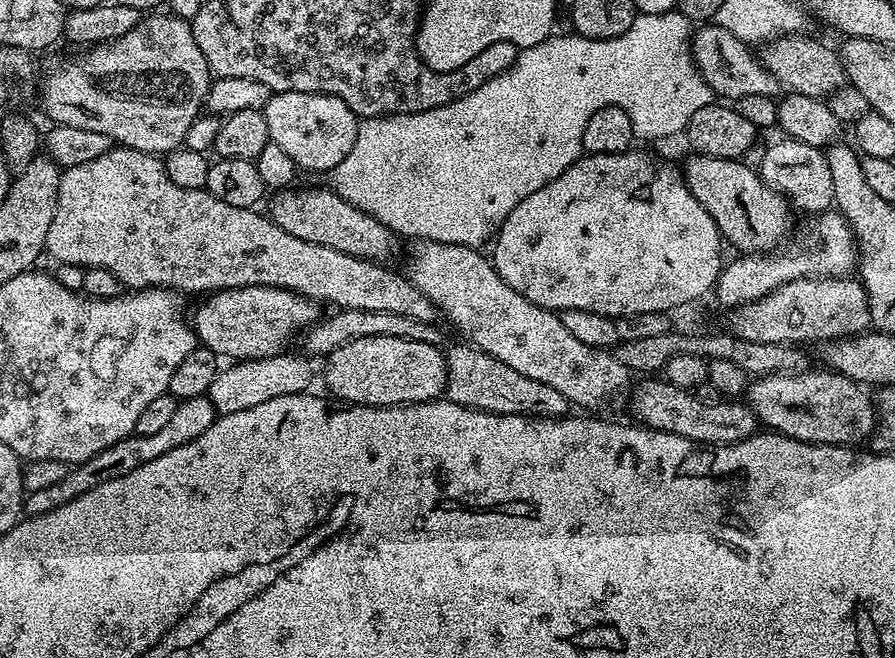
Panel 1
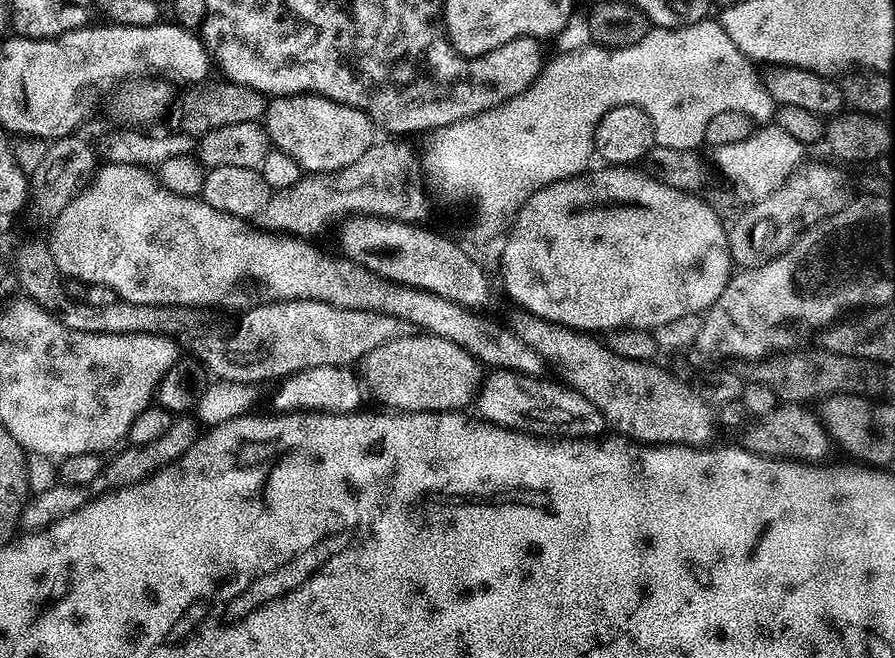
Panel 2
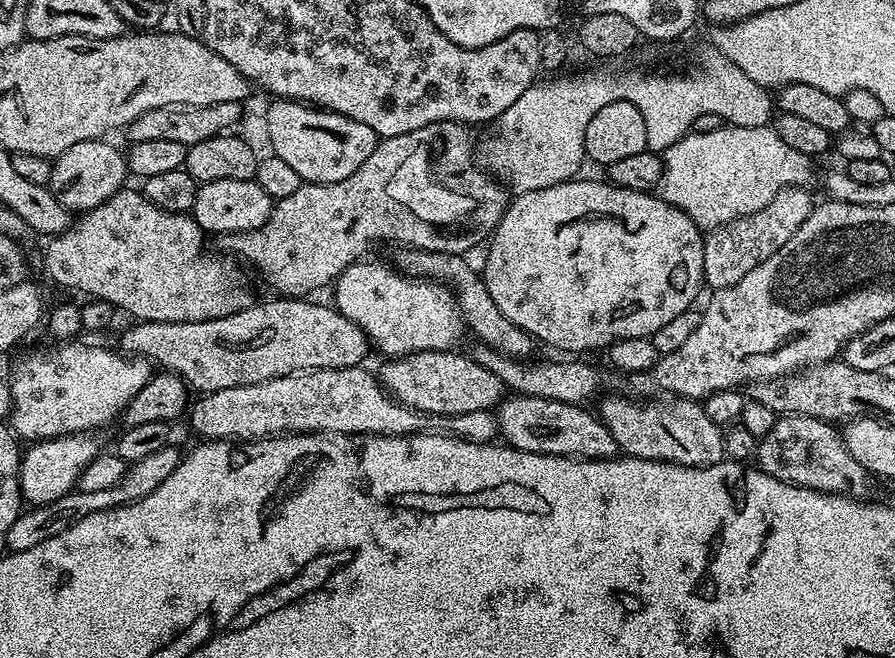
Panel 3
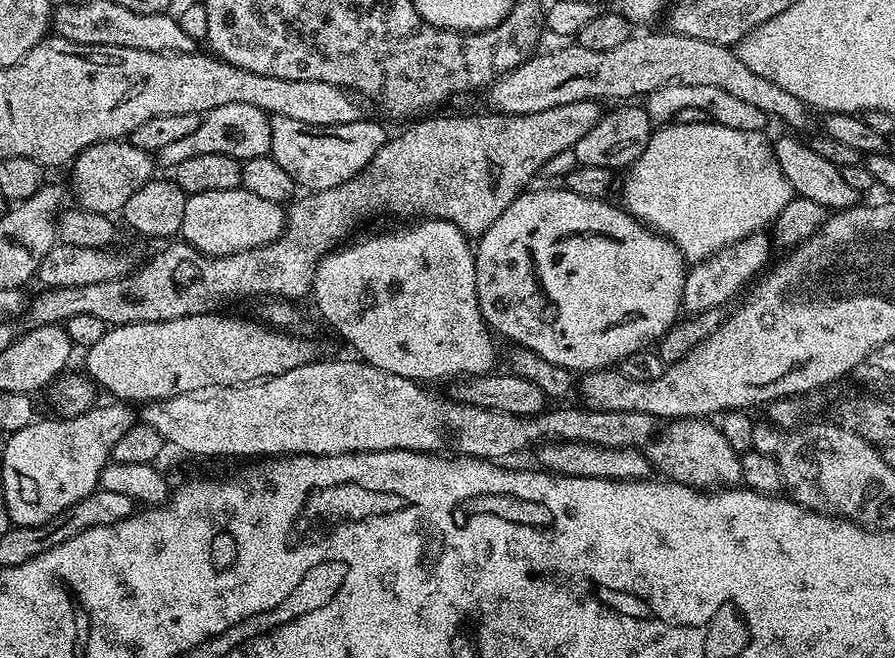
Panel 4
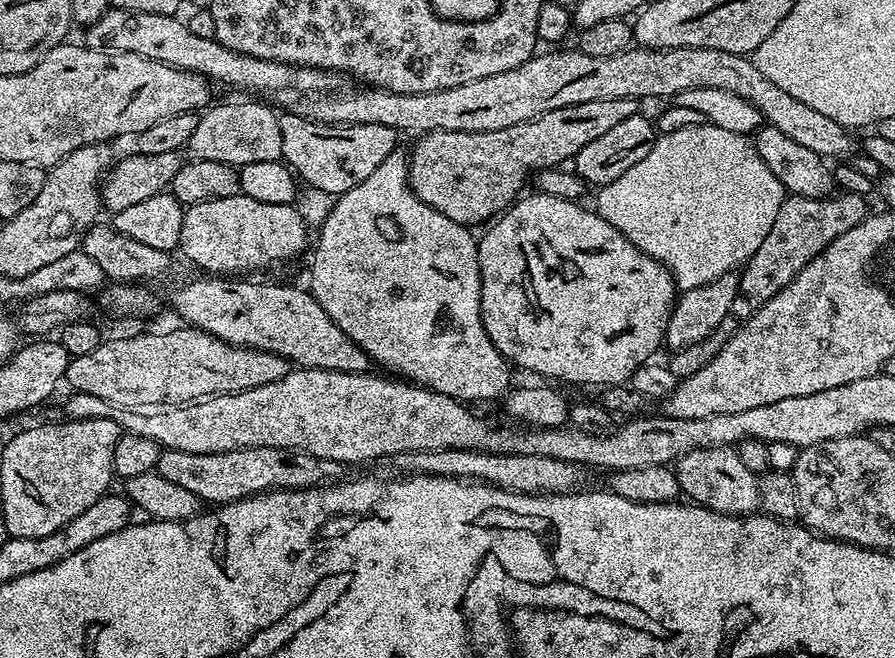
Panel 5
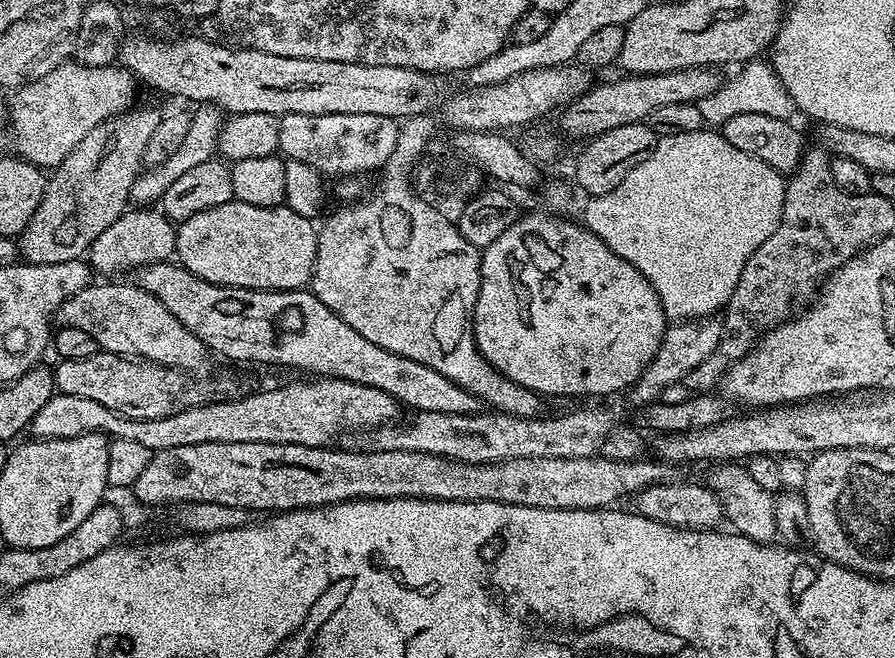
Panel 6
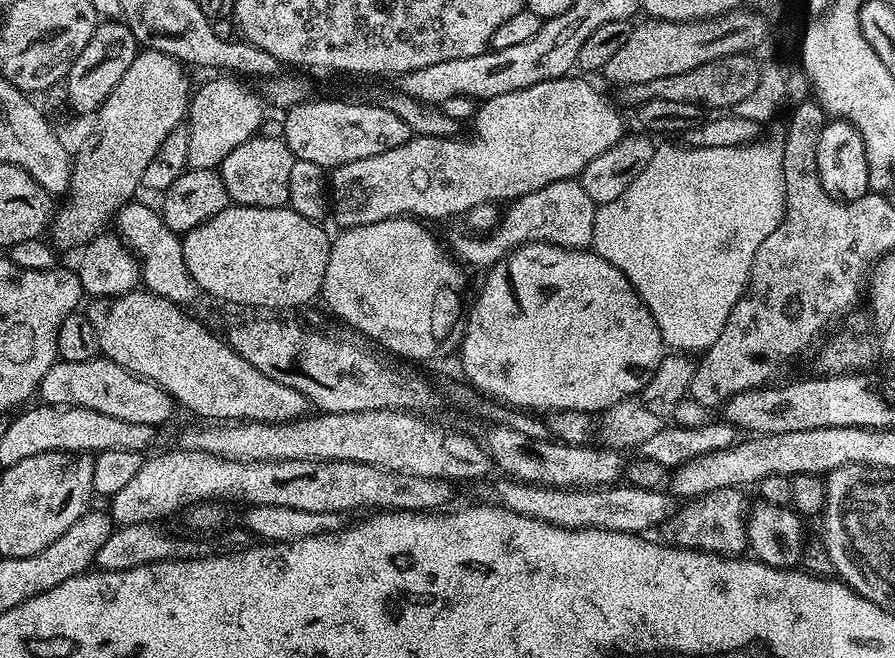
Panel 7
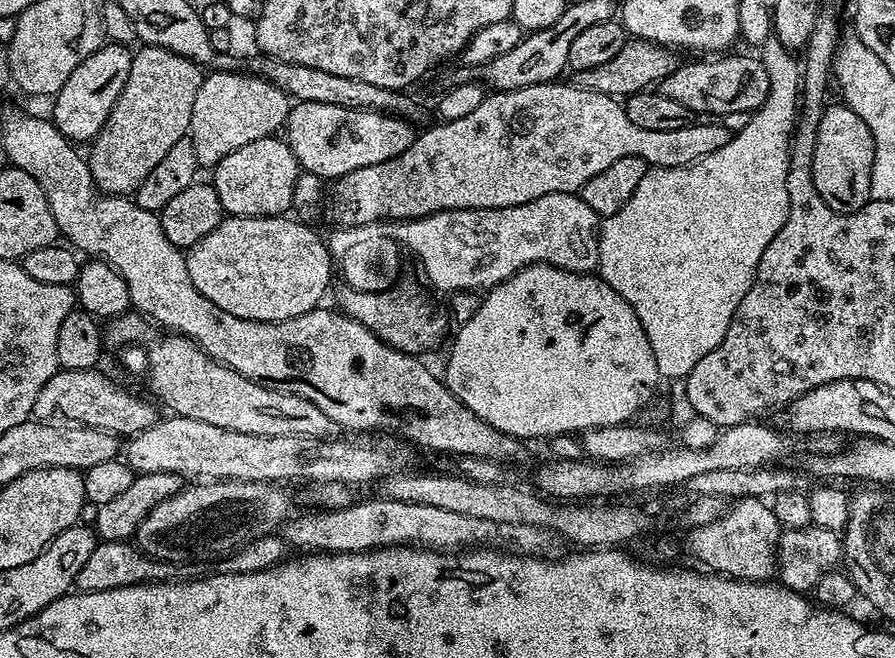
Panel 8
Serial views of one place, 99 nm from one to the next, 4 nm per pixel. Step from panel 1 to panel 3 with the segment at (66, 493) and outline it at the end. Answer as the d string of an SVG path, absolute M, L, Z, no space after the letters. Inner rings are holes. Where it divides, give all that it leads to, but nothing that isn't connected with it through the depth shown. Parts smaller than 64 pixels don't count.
M169 446L162 450L154 450L154 454L147 455L138 462L127 465L124 470L124 477L118 482L118 486L110 486L110 490L98 490L97 492L73 491L71 494L55 500L49 504L29 507L21 511L20 517L6 530L6 542L3 547L8 552L21 552L30 550L30 546L38 546L38 542L46 542L46 538L54 538L61 530L59 523L52 524L59 518L60 512L65 512L68 518L76 518L85 512L97 512L99 508L117 508L130 502L138 502L138 498L146 498L150 490L158 490L170 474L180 465L182 452L179 452L175 446Z

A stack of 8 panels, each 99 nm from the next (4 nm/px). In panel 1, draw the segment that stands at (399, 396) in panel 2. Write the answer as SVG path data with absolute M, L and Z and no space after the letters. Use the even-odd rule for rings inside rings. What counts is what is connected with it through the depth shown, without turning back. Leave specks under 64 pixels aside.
M354 338L328 353L323 361L324 384L337 396L337 401L347 402L349 405L362 404L366 408L394 408L398 404L421 404L427 400L439 400L445 395L446 386L445 353L439 352L440 350L435 344L414 342L410 338Z

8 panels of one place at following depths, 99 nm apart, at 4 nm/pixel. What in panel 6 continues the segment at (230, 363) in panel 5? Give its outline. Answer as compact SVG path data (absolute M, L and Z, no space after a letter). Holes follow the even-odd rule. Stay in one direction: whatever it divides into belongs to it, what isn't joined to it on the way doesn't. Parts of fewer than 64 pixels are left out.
M103 350L90 354L90 358L60 360L57 365L54 368L56 392L91 398L94 402L102 402L102 406L114 410L119 416L129 416L135 420L166 418L205 402L238 400L246 392L243 382L236 376L220 376L209 384L192 385L188 384L189 377L175 368Z

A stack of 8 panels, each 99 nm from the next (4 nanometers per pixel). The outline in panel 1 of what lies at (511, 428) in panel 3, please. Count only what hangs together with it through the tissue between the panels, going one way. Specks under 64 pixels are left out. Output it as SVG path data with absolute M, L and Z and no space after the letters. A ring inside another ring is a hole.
M459 342L452 349L447 349L446 386L447 399L463 408L477 408L483 412L493 412L499 416L545 416L551 420L569 415L568 399L554 386L546 386L546 382L538 382L534 378L526 378L526 374L518 374L518 370L506 366L506 362L498 362L481 348L474 348L467 342Z

